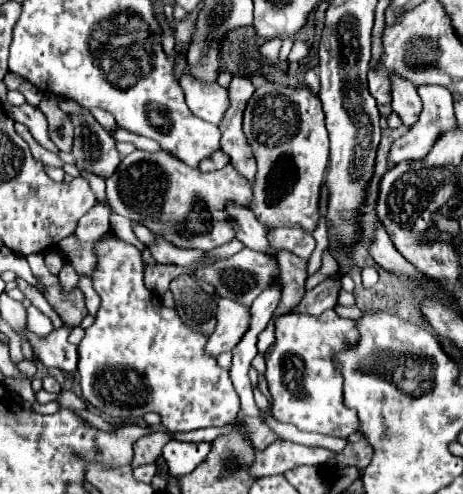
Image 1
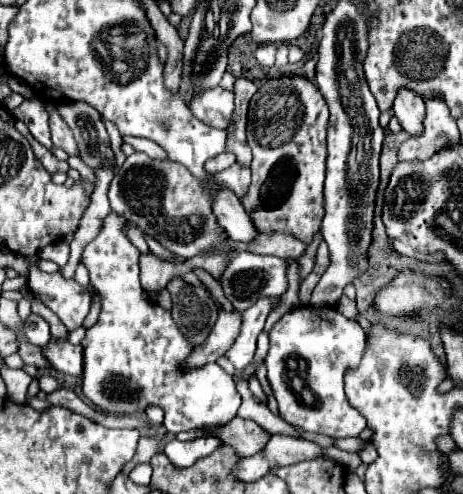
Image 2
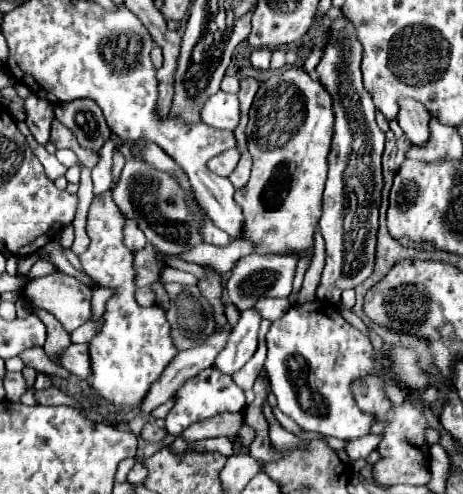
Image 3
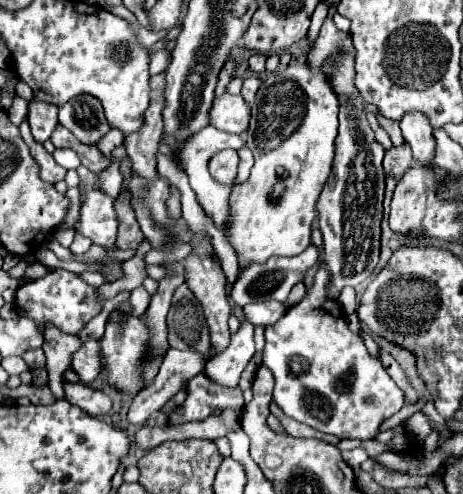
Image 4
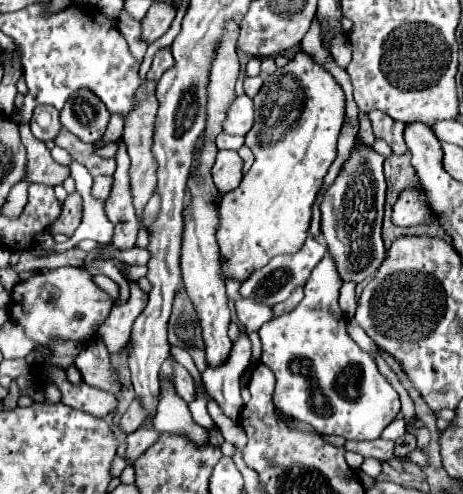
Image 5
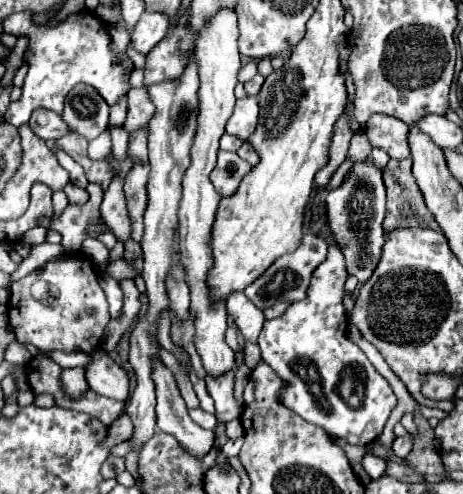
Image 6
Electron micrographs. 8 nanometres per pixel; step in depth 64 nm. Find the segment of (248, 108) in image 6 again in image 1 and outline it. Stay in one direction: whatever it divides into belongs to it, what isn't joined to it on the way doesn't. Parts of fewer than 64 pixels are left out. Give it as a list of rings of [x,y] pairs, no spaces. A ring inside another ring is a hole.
[[[186,72],[180,78],[180,86],[186,94],[186,104],[192,110],[192,114],[218,126],[230,104],[228,90],[218,84],[198,82],[196,78],[188,76]]]

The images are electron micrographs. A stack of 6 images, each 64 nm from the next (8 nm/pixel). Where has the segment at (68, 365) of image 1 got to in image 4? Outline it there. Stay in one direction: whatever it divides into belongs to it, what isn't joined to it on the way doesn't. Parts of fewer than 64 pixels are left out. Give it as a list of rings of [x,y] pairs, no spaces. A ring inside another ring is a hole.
[[[92,338],[86,340],[82,344],[82,348],[74,354],[72,368],[82,378],[84,384],[94,382],[104,372],[104,364],[102,364],[102,356],[100,356],[100,342],[92,340]]]

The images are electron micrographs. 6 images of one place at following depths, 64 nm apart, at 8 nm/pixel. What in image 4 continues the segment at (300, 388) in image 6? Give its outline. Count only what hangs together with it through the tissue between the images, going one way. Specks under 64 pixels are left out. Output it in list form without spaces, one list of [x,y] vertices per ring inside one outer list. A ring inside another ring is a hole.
[[[322,260],[304,300],[292,306],[276,324],[266,326],[264,330],[266,346],[264,346],[262,364],[270,368],[274,374],[274,380],[276,380],[274,402],[282,408],[286,416],[298,422],[304,422],[320,432],[334,434],[338,438],[370,440],[380,434],[382,422],[394,416],[404,406],[404,394],[396,386],[396,382],[388,376],[382,362],[368,354],[362,338],[354,336],[348,330],[342,308],[338,306],[336,300],[328,296],[330,284],[332,284],[332,276]]]

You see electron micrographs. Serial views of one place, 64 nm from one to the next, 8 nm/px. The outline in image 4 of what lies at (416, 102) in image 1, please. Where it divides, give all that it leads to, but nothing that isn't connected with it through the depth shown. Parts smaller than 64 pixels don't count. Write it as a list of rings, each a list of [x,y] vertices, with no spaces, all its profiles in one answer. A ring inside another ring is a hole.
[[[410,112],[400,120],[402,136],[406,144],[410,144],[414,152],[414,162],[418,166],[432,168],[434,166],[434,152],[436,152],[436,138],[432,136],[432,126],[426,116],[420,112]]]

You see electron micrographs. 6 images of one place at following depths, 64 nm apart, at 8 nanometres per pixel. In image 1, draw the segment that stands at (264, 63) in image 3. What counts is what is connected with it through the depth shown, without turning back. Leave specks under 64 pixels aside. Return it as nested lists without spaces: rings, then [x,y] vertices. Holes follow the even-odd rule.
[[[268,40],[268,42],[264,42],[264,44],[258,48],[258,52],[260,52],[260,56],[262,56],[266,62],[276,64],[276,62],[278,62],[278,50],[280,50],[280,46],[282,46],[282,40]]]

